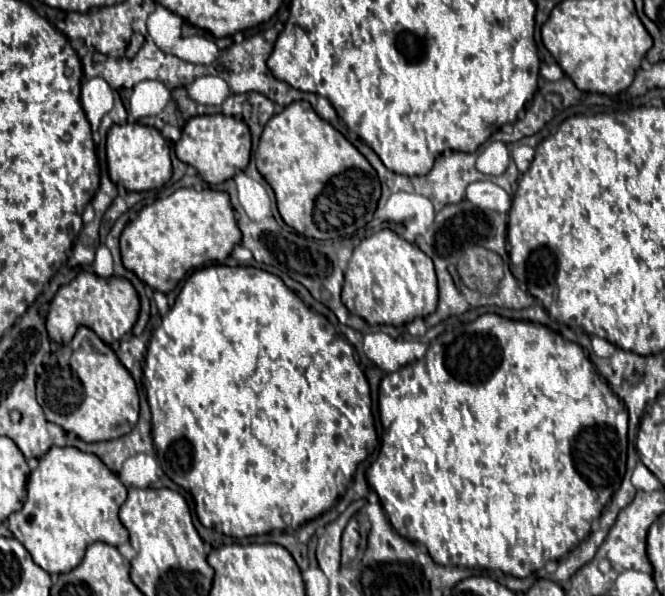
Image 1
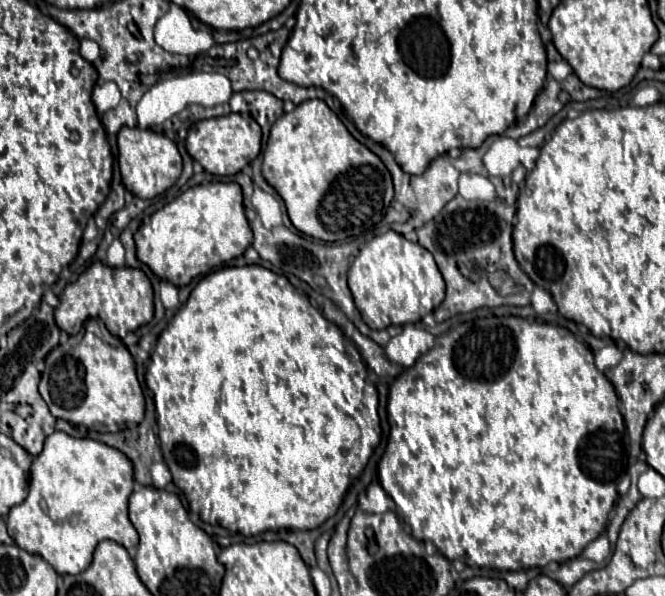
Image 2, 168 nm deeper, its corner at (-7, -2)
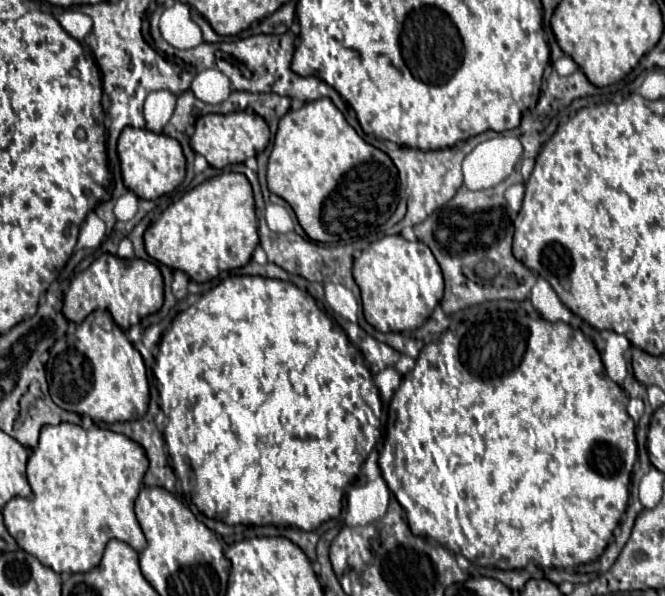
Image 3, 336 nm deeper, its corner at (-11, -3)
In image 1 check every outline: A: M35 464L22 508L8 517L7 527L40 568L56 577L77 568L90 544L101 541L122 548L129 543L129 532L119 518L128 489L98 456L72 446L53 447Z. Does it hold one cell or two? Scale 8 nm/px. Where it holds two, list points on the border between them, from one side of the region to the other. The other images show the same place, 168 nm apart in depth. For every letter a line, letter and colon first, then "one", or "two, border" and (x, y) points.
A: one

